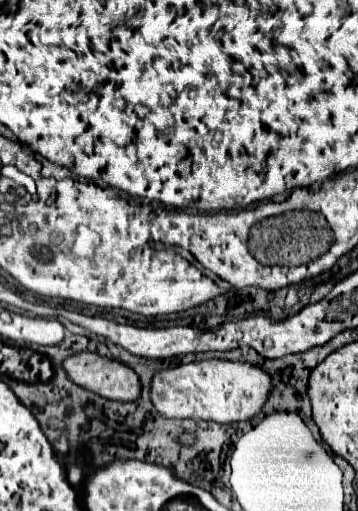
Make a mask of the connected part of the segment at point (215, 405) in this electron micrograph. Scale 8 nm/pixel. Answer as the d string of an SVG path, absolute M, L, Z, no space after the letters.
M208 359L178 365L156 373L152 379L152 403L170 419L196 419L216 423L240 423L254 419L272 393L272 377L258 365L244 361Z

